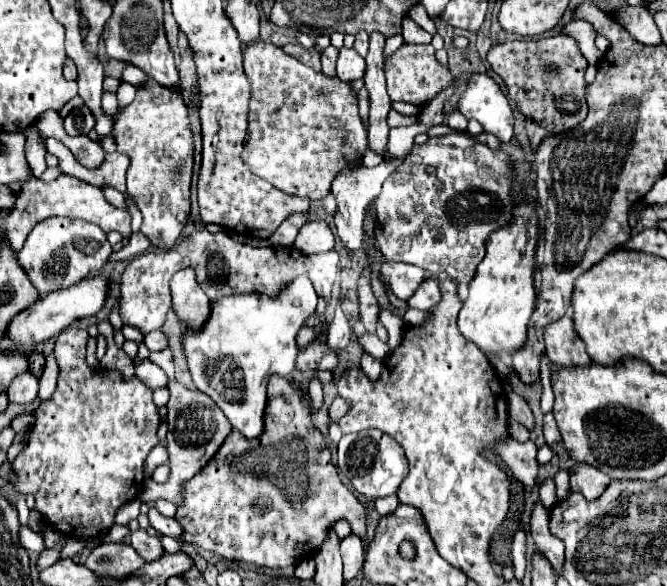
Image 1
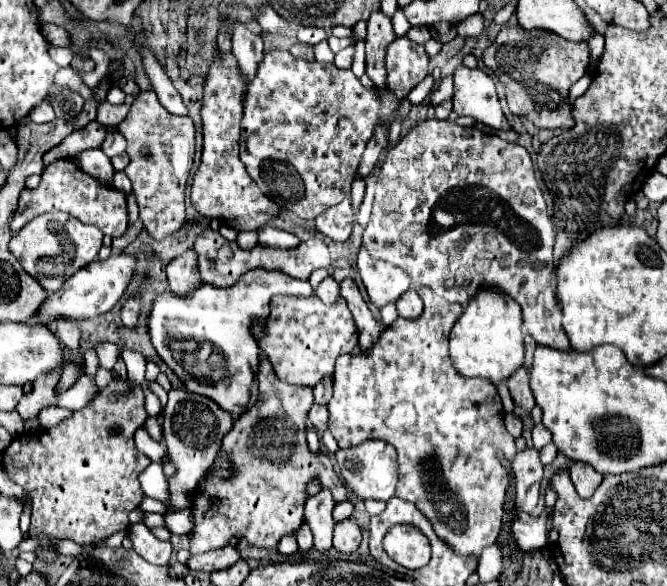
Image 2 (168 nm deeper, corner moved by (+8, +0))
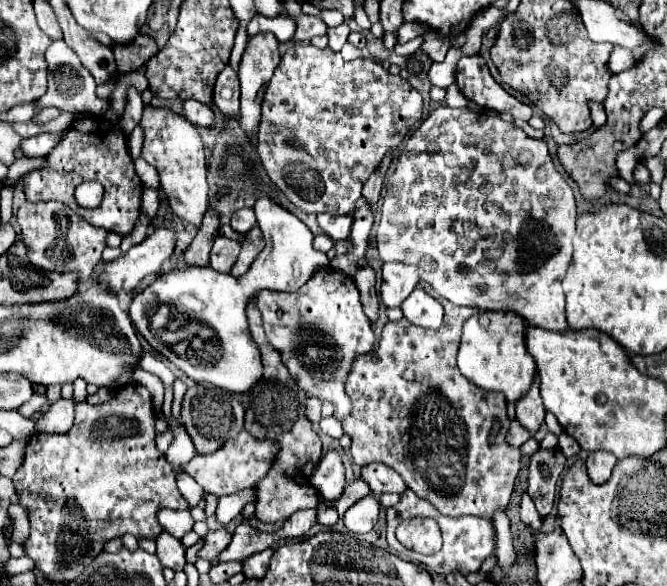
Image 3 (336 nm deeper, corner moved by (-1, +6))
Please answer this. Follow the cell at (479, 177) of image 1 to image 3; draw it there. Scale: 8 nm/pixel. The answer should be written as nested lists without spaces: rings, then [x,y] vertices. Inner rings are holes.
[[[439,106],[409,136],[409,140],[393,168],[393,174],[389,174],[385,180],[385,200],[381,206],[381,220],[377,226],[375,242],[377,242],[377,252],[379,252],[381,260],[415,264],[419,268],[421,280],[431,284],[433,290],[437,290],[443,298],[447,298],[453,304],[473,306],[479,310],[497,310],[497,312],[515,310],[517,314],[521,314],[525,318],[525,322],[529,326],[563,332],[563,330],[567,330],[567,318],[565,318],[565,298],[563,298],[561,280],[563,280],[563,274],[567,272],[567,266],[569,266],[571,254],[573,254],[571,240],[575,234],[575,220],[577,220],[577,212],[575,212],[573,192],[567,186],[567,182],[563,180],[563,176],[555,170],[553,158],[543,140],[531,138],[521,128],[513,126],[511,122],[505,122],[495,116],[487,116],[483,112],[475,112],[469,108],[455,110],[449,106]]]

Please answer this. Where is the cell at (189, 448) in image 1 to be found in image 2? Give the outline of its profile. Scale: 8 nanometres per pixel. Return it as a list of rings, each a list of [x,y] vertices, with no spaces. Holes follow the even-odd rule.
[[[186,390],[168,392],[168,404],[164,408],[164,418],[162,418],[162,434],[168,448],[168,458],[176,466],[176,474],[168,478],[174,506],[178,506],[180,510],[188,508],[186,492],[198,488],[198,482],[206,476],[210,464],[218,456],[222,438],[230,432],[232,426],[234,426],[234,418],[230,418],[230,412],[218,408],[214,400]]]

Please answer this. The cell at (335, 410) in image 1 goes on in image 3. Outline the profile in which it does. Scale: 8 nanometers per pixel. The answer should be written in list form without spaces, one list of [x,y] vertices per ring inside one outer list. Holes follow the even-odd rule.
[[[309,398],[307,400],[307,418],[313,424],[321,422],[321,400],[319,398]]]

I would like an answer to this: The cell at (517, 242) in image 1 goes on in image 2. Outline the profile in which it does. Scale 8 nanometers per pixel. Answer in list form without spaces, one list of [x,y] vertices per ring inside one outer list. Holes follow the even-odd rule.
[[[482,288],[482,292],[478,292],[476,298],[466,306],[464,314],[458,318],[458,322],[450,332],[450,360],[458,370],[458,374],[466,378],[486,378],[492,384],[506,382],[510,374],[514,374],[524,364],[524,336],[520,326],[522,326],[522,312],[518,304],[502,296],[502,292],[494,288]]]

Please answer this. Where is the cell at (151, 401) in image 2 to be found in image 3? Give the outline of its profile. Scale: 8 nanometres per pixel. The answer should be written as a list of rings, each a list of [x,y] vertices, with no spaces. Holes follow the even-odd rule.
[[[136,367],[133,372],[133,380],[143,384],[149,392],[151,392],[152,405],[156,411],[160,411],[164,401],[164,384],[159,380],[157,376],[141,370],[140,367]]]

